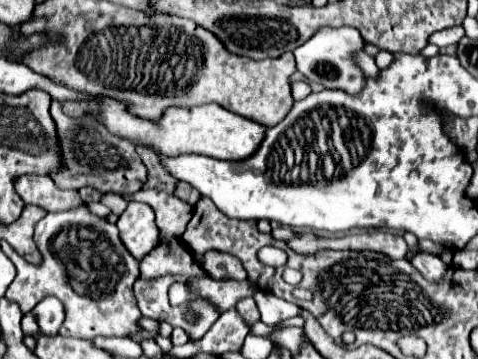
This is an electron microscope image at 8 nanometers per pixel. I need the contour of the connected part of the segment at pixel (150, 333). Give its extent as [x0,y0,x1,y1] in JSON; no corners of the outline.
[131,317,159,343]

